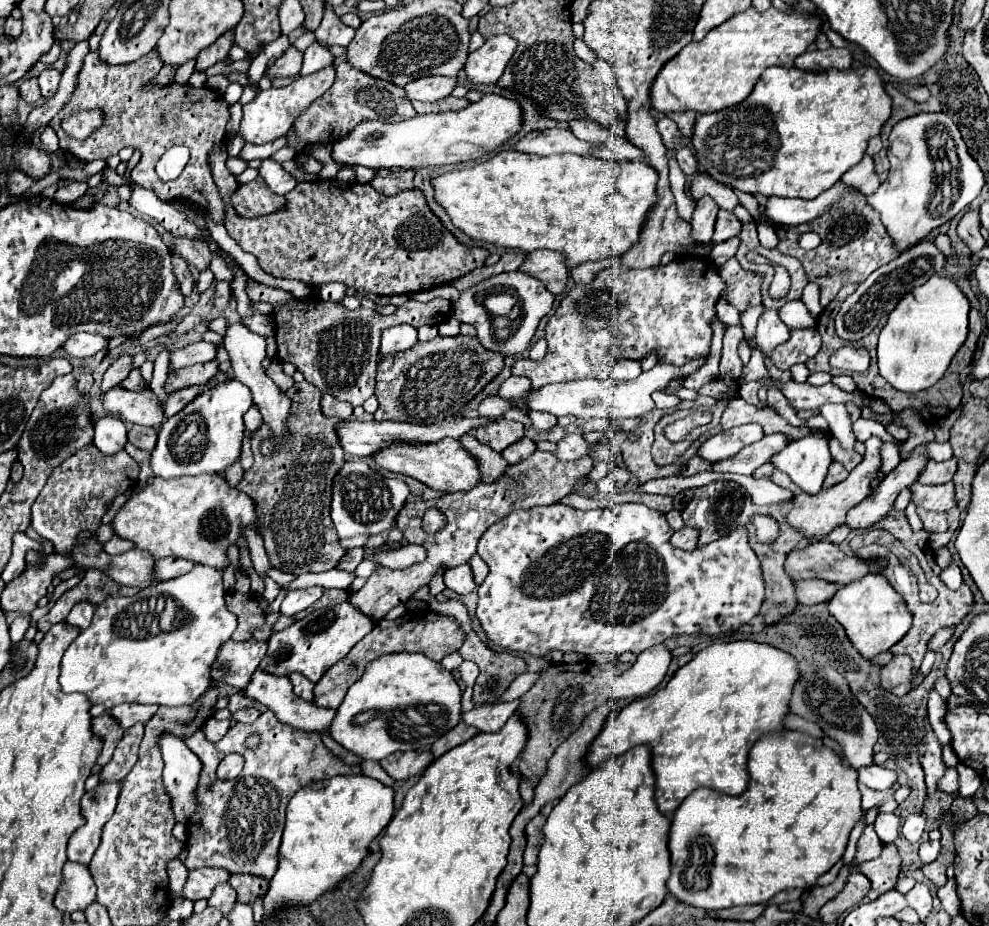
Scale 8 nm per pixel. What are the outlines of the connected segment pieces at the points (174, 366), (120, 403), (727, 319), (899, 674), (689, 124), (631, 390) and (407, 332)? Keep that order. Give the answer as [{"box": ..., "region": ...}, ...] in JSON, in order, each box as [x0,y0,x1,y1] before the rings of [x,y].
[{"box":[169,342,215,370],"region":[[[193,342],[183,348],[177,348],[169,354],[169,370],[181,370],[183,366],[209,362],[215,358],[215,344]]]},{"box":[103,386,165,428],"region":[[[113,386],[103,394],[103,408],[109,414],[131,424],[161,428],[161,424],[165,422],[163,408],[159,406],[157,396],[151,390],[131,392],[123,390],[121,386]]]},{"box":[716,299,740,325],"region":[[[720,299],[716,306],[718,319],[729,325],[740,325],[740,313],[724,299]]]},{"box":[881,654,919,696],"region":[[[907,654],[893,656],[893,660],[881,668],[881,686],[895,696],[905,696],[913,688],[917,676],[919,670],[913,670],[913,662],[907,658]]]},{"box":[669,112,697,140],"region":[[[683,112],[683,114],[669,114],[671,120],[675,120],[681,128],[681,132],[685,134],[685,140],[691,140],[691,134],[693,134],[693,128],[695,128],[695,118],[697,114],[695,112]]]},{"box":[523,358,705,420],"region":[[[705,358],[691,360],[685,366],[657,364],[649,372],[641,372],[633,380],[607,378],[607,380],[577,380],[577,382],[567,382],[567,384],[549,384],[549,386],[543,386],[527,394],[527,398],[523,398],[523,404],[529,410],[545,410],[545,412],[553,412],[555,416],[573,414],[579,418],[607,418],[607,420],[643,416],[651,412],[655,406],[651,400],[651,394],[655,390],[663,390],[671,378],[677,378],[681,374],[693,374],[701,364],[705,364]]]},{"box":[381,324,417,356],"region":[[[397,324],[387,330],[383,330],[381,336],[381,356],[397,354],[403,350],[409,350],[417,342],[417,328],[411,324]]]}]

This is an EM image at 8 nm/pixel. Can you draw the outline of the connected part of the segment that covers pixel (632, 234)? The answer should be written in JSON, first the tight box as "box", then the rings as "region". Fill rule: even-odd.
{"box":[433,150,659,266],"region":[[[505,150],[473,168],[441,174],[433,180],[435,198],[447,210],[453,224],[473,240],[491,242],[519,252],[549,248],[567,254],[567,264],[577,266],[587,260],[605,260],[629,252],[641,238],[641,226],[657,202],[659,174],[647,162],[609,162],[593,156],[555,154],[531,156]]]}

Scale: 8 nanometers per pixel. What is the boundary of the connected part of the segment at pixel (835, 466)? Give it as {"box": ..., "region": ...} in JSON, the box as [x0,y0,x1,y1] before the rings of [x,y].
{"box":[823,462,849,488],"region":[[[833,462],[833,464],[829,466],[827,478],[825,478],[825,482],[823,482],[823,488],[829,488],[829,486],[833,486],[833,484],[841,482],[841,480],[845,480],[847,476],[849,476],[849,472],[843,468],[843,464],[839,464],[839,462]]]}

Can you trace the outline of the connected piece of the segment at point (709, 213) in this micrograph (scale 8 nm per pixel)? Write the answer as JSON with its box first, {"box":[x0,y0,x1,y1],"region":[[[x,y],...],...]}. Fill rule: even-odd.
{"box":[691,196,719,244],"region":[[[703,196],[703,198],[697,200],[697,208],[695,208],[693,220],[691,220],[695,242],[699,242],[699,244],[711,242],[717,210],[719,210],[719,206],[715,206],[715,200],[713,198]]]}

